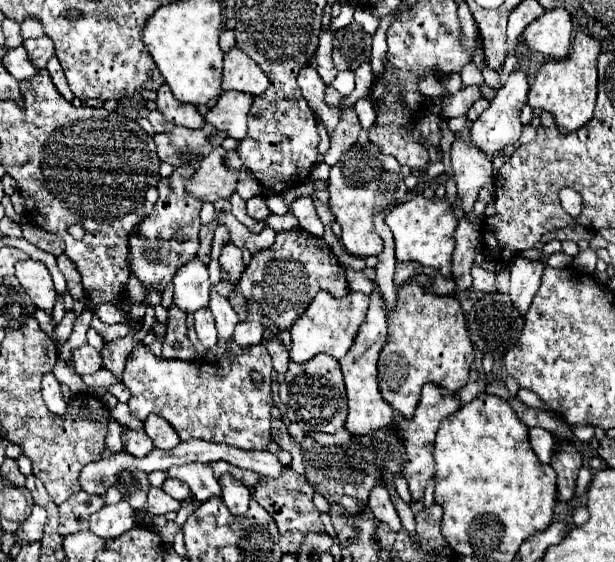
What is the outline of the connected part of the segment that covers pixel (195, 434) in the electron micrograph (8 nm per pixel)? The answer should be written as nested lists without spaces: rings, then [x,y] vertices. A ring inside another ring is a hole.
[[[136,342],[136,346],[132,348],[132,352],[126,360],[126,368],[122,374],[122,382],[130,390],[128,406],[130,406],[132,414],[140,420],[144,420],[148,414],[158,414],[158,416],[166,418],[182,442],[188,442],[192,438],[200,438],[206,442],[218,442],[218,444],[224,442],[224,444],[236,446],[240,450],[268,450],[268,446],[272,442],[272,434],[270,434],[272,356],[268,354],[264,344],[256,344],[250,348],[238,348],[232,342],[230,346],[238,354],[236,362],[232,362],[228,358],[222,358],[216,362],[208,362],[208,360],[198,358],[198,360],[188,362],[188,360],[158,358],[148,350],[148,346],[144,346],[142,342]],[[252,370],[260,372],[264,378],[260,388],[256,388],[256,384],[250,378]]]

